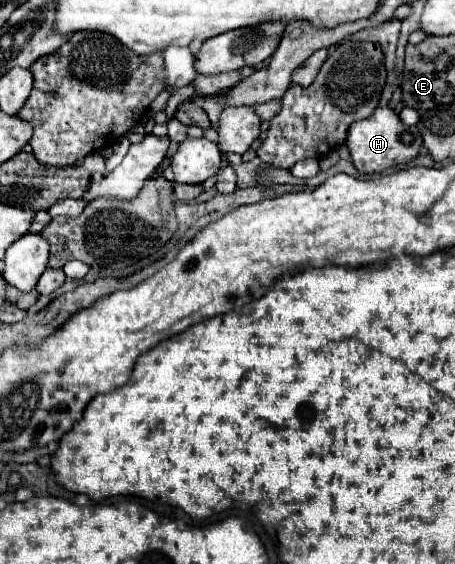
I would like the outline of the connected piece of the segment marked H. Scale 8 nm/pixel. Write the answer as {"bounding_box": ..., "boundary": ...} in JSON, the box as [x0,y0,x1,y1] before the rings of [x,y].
{"bounding_box":[347,107,423,173],"boundary":[[[377,107],[377,111],[373,111],[369,119],[353,123],[347,135],[347,147],[349,147],[351,159],[357,171],[361,173],[381,173],[389,167],[403,165],[419,155],[421,145],[423,145],[423,139],[419,129],[403,125],[399,115],[389,107]]]}

